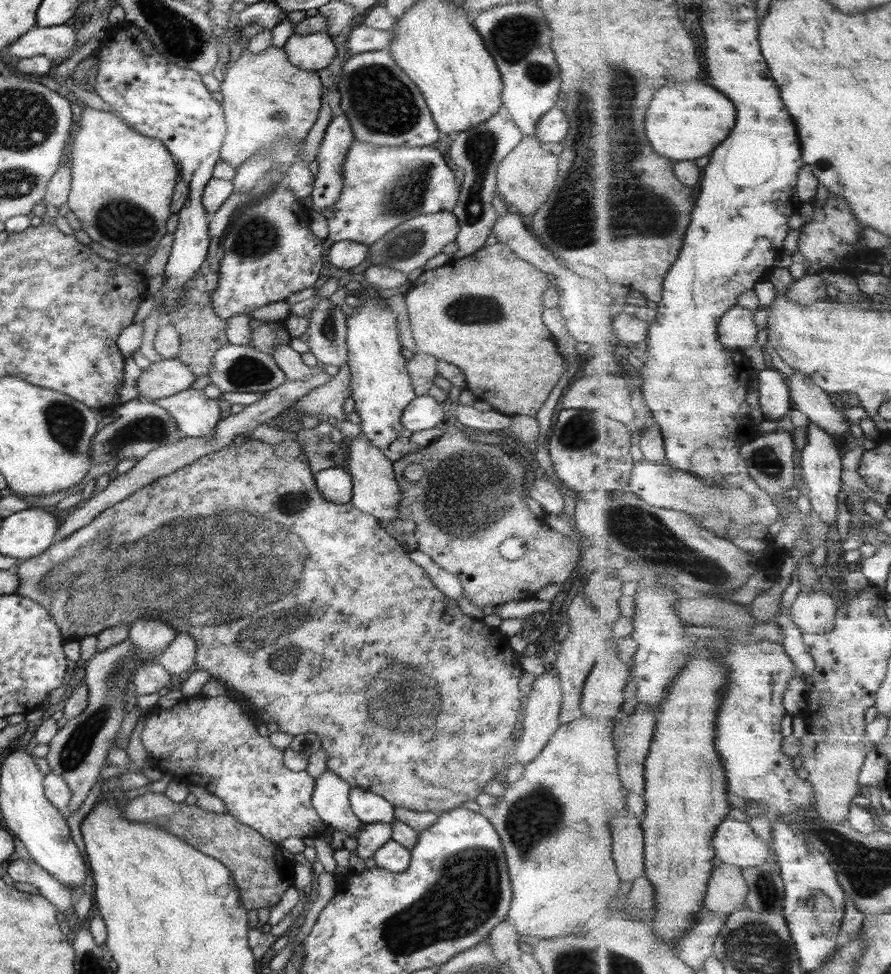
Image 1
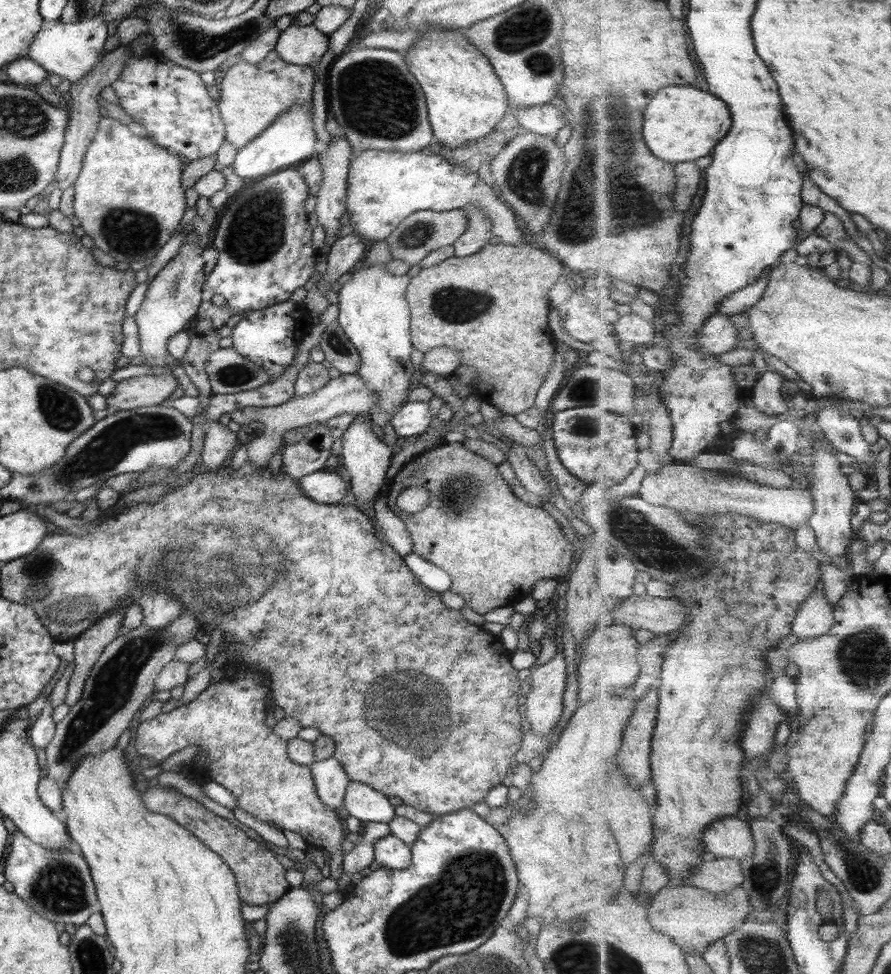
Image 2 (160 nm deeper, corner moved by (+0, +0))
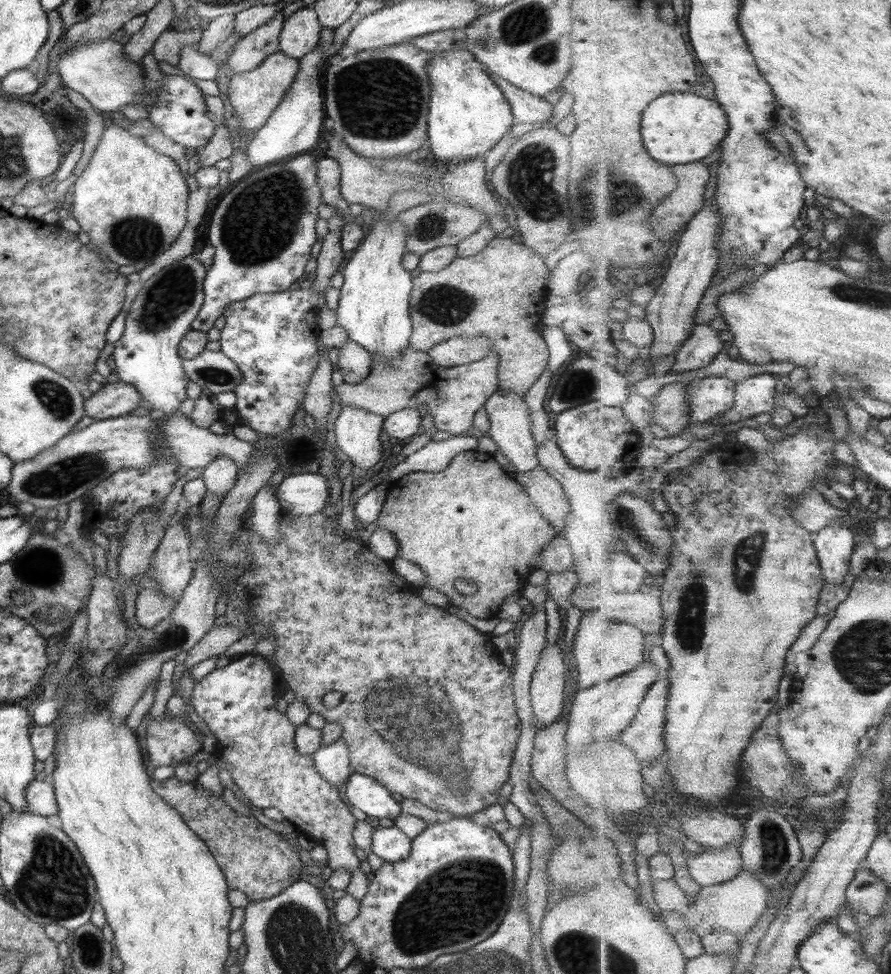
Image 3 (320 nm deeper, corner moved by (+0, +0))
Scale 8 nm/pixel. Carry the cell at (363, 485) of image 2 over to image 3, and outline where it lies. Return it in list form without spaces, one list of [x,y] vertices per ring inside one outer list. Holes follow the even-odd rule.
[[[345,406],[337,414],[333,428],[337,448],[360,470],[369,470],[381,458],[379,441],[384,418],[361,408]]]

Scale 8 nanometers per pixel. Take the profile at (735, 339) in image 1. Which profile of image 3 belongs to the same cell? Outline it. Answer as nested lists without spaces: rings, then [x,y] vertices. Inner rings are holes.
[[[708,323],[695,325],[692,335],[675,354],[675,363],[671,370],[685,372],[709,366],[717,354],[724,350],[720,331],[714,330]]]

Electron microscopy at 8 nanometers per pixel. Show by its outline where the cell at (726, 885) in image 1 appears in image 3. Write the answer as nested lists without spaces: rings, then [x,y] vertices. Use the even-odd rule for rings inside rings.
[[[740,844],[725,848],[705,848],[701,853],[689,855],[691,878],[701,888],[735,880],[744,870]]]

